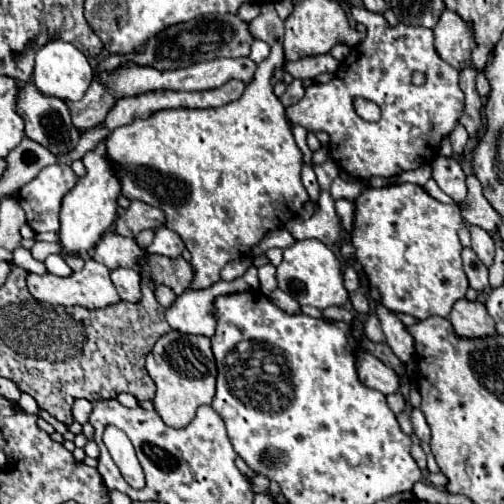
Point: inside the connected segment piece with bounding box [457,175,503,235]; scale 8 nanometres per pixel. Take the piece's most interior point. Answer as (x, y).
(475, 210)

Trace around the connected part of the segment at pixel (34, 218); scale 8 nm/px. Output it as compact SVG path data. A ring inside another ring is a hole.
M49 165L41 173L23 185L19 191L19 203L27 213L27 223L35 233L59 231L61 199L77 183L69 165Z

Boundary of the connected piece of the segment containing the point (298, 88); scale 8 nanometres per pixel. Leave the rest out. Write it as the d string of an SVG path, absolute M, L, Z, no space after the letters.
M295 79L289 87L287 87L287 95L289 95L289 105L293 105L295 101L299 101L303 97L305 89L303 89L303 83L299 79Z

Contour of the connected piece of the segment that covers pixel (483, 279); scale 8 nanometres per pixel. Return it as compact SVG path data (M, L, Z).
M463 247L463 267L465 267L465 275L469 279L469 285L475 291L485 291L489 287L489 269L487 265L483 265L479 261L479 257L475 255L475 251L471 247Z

